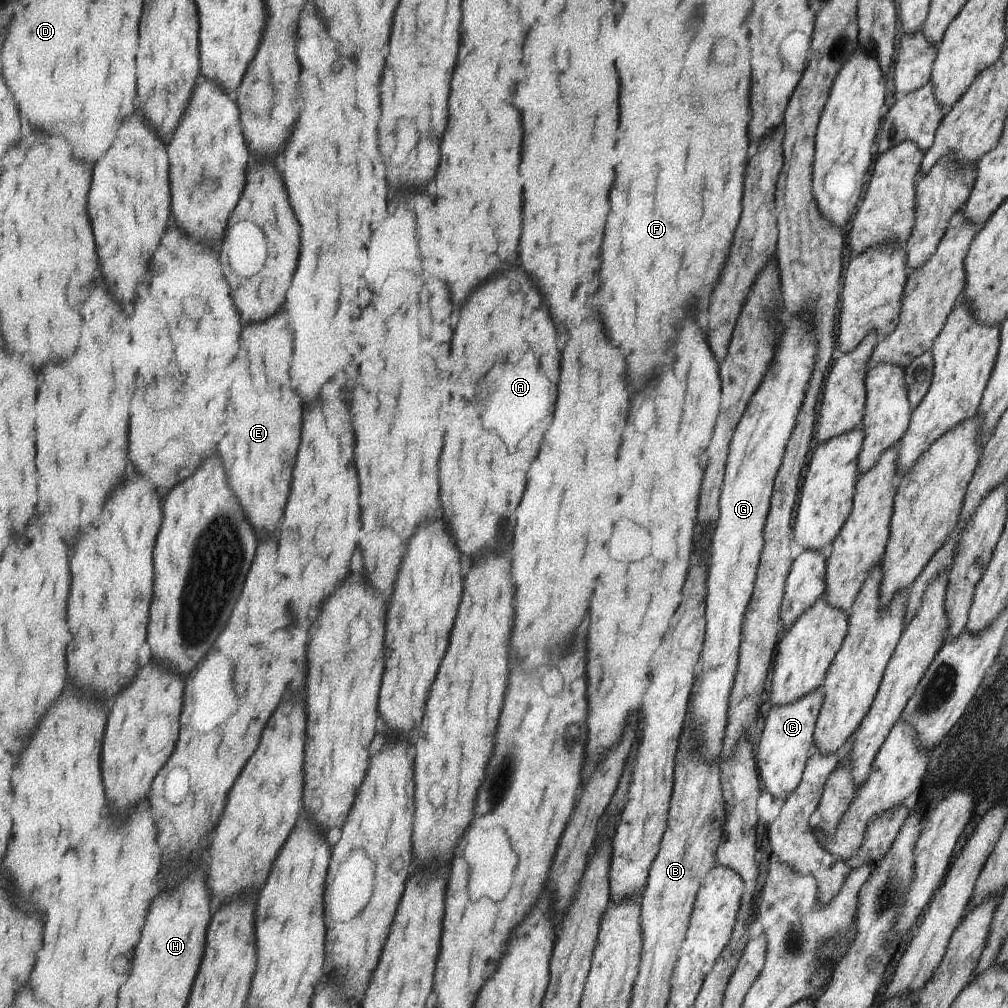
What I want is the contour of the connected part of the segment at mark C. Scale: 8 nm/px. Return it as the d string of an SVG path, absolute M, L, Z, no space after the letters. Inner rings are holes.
M820 688L809 692L807 696L791 702L791 704L785 704L785 706L772 706L769 709L767 717L760 721L763 729L760 733L759 743L757 744L757 768L759 769L761 789L767 791L773 799L785 800L799 784L804 770L804 764L807 762L807 758L812 753L813 748L813 730L816 722L816 718L819 712L819 708L822 702L822 693Z

